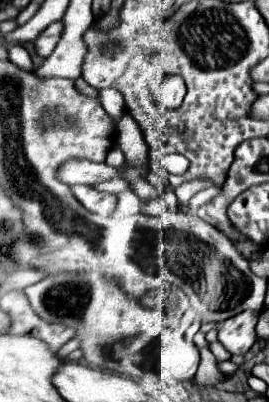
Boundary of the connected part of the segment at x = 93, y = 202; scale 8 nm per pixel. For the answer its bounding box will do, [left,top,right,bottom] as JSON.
[71,185,117,215]

